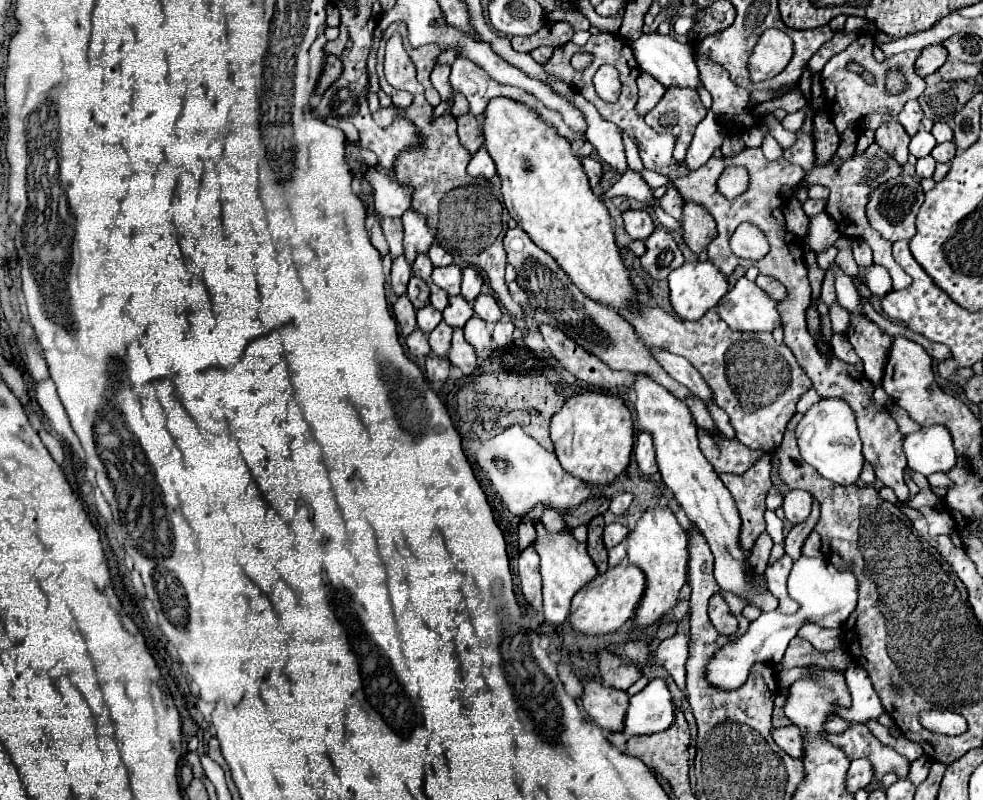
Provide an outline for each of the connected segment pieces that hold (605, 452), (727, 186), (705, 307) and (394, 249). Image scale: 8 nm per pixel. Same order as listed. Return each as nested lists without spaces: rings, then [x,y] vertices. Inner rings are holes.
[[[580,392],[572,396],[560,412],[550,420],[550,438],[562,468],[582,478],[586,484],[606,486],[622,474],[630,462],[630,452],[634,444],[634,426],[630,410],[624,406],[622,398],[606,396],[600,392]]]
[[[726,168],[718,180],[718,190],[728,198],[728,196],[738,196],[740,192],[746,190],[748,184],[748,174],[744,168]]]
[[[700,260],[700,262],[686,262],[682,264],[678,270],[670,272],[668,276],[668,286],[670,286],[670,302],[674,312],[678,314],[680,320],[700,320],[710,308],[714,308],[720,298],[728,292],[728,284],[726,278],[720,274],[720,270],[708,262],[708,260]]]
[[[400,217],[380,218],[382,232],[386,236],[386,242],[390,246],[390,256],[400,256],[402,250],[402,221]]]

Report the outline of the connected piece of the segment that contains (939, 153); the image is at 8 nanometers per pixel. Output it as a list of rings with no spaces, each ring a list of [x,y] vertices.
[[[944,142],[944,144],[938,144],[934,150],[932,150],[932,158],[936,162],[950,162],[954,158],[954,152],[956,152],[956,146],[954,142]]]

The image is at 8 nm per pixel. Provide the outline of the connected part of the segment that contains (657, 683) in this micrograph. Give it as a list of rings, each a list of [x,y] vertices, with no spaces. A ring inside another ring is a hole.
[[[654,678],[642,692],[630,698],[624,720],[624,734],[654,734],[666,730],[674,720],[672,696],[664,678]]]

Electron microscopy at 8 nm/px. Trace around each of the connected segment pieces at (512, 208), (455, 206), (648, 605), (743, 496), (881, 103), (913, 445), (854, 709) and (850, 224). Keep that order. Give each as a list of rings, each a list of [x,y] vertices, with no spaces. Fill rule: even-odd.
[[[494,98],[488,102],[482,120],[484,148],[490,152],[498,176],[502,180],[502,198],[508,214],[518,222],[518,226],[530,236],[530,240],[546,250],[562,270],[570,276],[570,280],[596,302],[604,302],[610,308],[630,308],[634,304],[634,286],[630,282],[628,268],[622,262],[620,250],[614,242],[614,224],[612,218],[590,190],[588,178],[582,170],[580,160],[572,154],[570,142],[564,136],[558,136],[552,124],[546,124],[538,112],[526,108],[526,104],[510,98]]]
[[[424,96],[414,98],[414,102],[400,110],[400,116],[412,120],[424,138],[424,148],[408,152],[406,158],[396,160],[396,180],[402,186],[412,188],[412,208],[426,216],[428,228],[434,232],[434,242],[446,252],[460,252],[460,262],[478,268],[486,274],[490,288],[496,294],[498,304],[516,320],[524,320],[522,306],[512,300],[508,284],[504,280],[506,252],[502,248],[502,238],[508,230],[508,220],[498,224],[498,204],[502,204],[490,188],[486,178],[472,178],[466,174],[470,154],[458,144],[456,118],[444,114],[432,120],[434,106],[426,102]]]
[[[648,508],[644,516],[638,520],[634,532],[628,534],[628,562],[646,572],[646,592],[642,594],[642,604],[638,604],[638,612],[634,612],[632,628],[646,630],[678,604],[680,588],[686,582],[686,570],[688,570],[686,546],[688,546],[688,534],[678,524],[672,510]]]
[[[764,456],[758,460],[756,466],[752,466],[748,472],[744,472],[742,476],[736,474],[720,474],[724,486],[730,490],[738,514],[742,518],[742,528],[740,528],[740,544],[742,544],[742,552],[746,556],[746,574],[752,572],[752,566],[748,562],[748,556],[752,552],[752,546],[758,538],[760,532],[766,530],[766,522],[764,522],[764,498],[766,492],[770,490],[770,458]]]
[[[864,36],[864,44],[852,42],[846,50],[842,50],[840,54],[834,54],[834,56],[826,62],[826,66],[822,68],[820,82],[822,82],[824,98],[826,98],[826,104],[828,104],[826,110],[830,112],[830,118],[832,118],[832,122],[834,122],[834,126],[836,126],[836,130],[838,130],[840,136],[844,134],[844,130],[846,130],[848,126],[860,128],[860,122],[862,122],[866,116],[870,116],[870,114],[874,114],[876,110],[880,110],[880,108],[888,108],[888,114],[890,114],[890,118],[894,120],[896,114],[902,110],[902,106],[904,106],[908,100],[918,98],[918,96],[924,92],[924,88],[926,88],[924,78],[920,78],[920,76],[916,74],[916,76],[906,76],[908,88],[906,88],[904,94],[898,94],[898,96],[886,94],[886,92],[884,92],[884,74],[886,74],[886,70],[892,68],[892,66],[900,66],[902,72],[912,74],[912,72],[914,72],[914,62],[916,62],[916,58],[920,56],[920,52],[918,52],[918,50],[910,50],[910,52],[902,52],[902,54],[898,54],[898,56],[884,58],[882,62],[878,62],[878,60],[874,58],[874,48],[876,48],[874,40],[870,40],[870,36]],[[848,60],[854,60],[856,64],[860,64],[862,68],[866,68],[866,70],[872,74],[872,78],[874,78],[876,82],[868,84],[860,74],[848,72],[848,70],[846,70]]]
[[[924,426],[920,432],[904,438],[904,454],[914,472],[930,476],[934,472],[948,472],[956,464],[952,436],[942,426]]]
[[[855,662],[845,672],[845,679],[852,697],[850,708],[836,707],[838,716],[848,722],[866,722],[878,718],[884,708],[878,700],[878,694],[872,690],[868,673]]]
[[[798,132],[798,140],[794,146],[790,146],[788,150],[784,150],[784,158],[792,164],[798,164],[806,170],[806,180],[808,184],[822,184],[830,190],[830,198],[828,198],[828,206],[826,206],[826,212],[836,220],[840,232],[844,236],[860,236],[862,240],[866,240],[874,252],[874,262],[876,264],[882,264],[890,276],[892,276],[892,282],[894,282],[894,290],[904,290],[912,284],[910,276],[902,270],[902,266],[894,260],[890,248],[892,248],[892,242],[888,240],[882,240],[882,236],[870,228],[868,220],[866,220],[866,214],[864,214],[864,206],[868,202],[868,194],[872,190],[872,184],[882,184],[886,180],[890,180],[892,176],[898,176],[902,172],[900,164],[892,158],[892,156],[886,156],[886,152],[882,148],[878,148],[876,144],[870,144],[868,150],[862,154],[862,156],[852,156],[850,160],[838,160],[836,156],[832,158],[832,162],[828,166],[816,166],[814,164],[814,142],[812,142],[812,134],[802,134]]]

